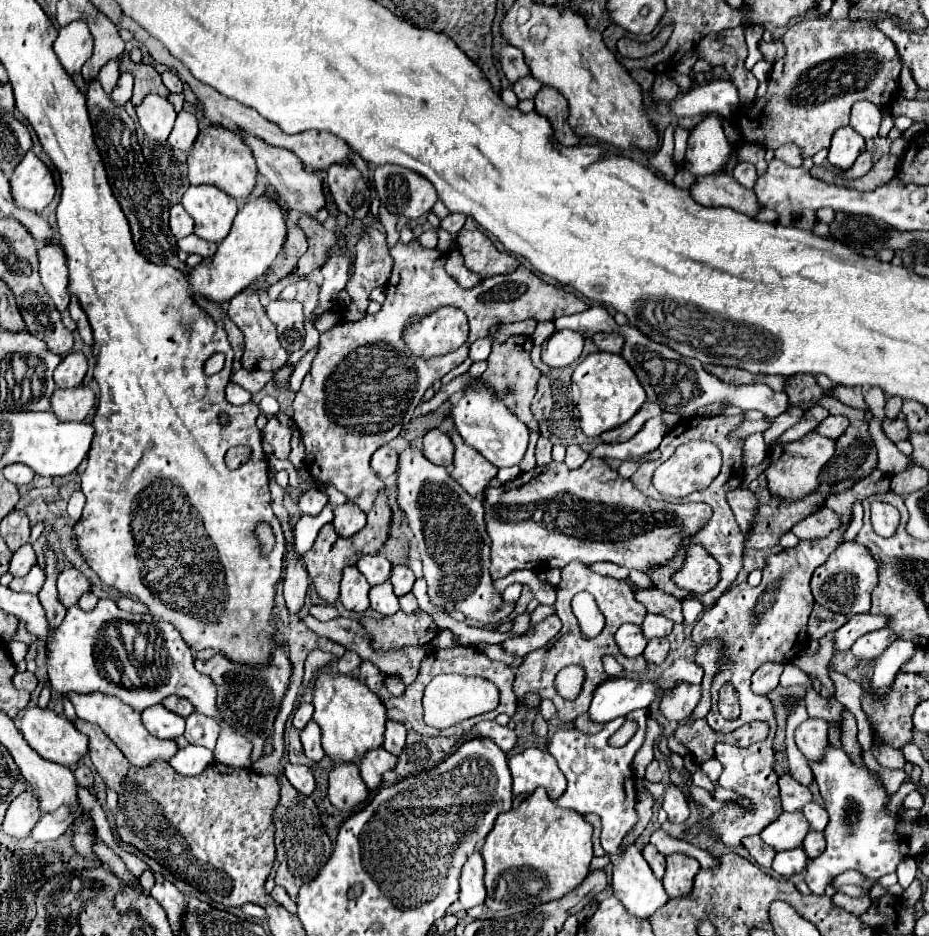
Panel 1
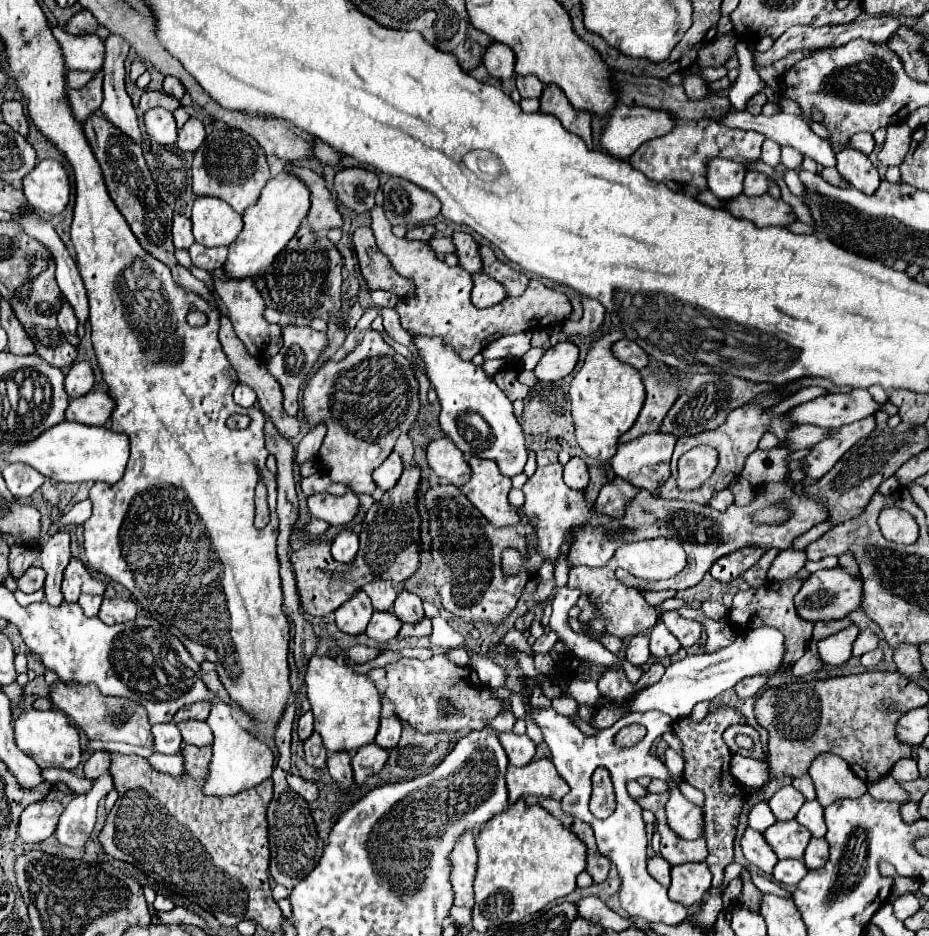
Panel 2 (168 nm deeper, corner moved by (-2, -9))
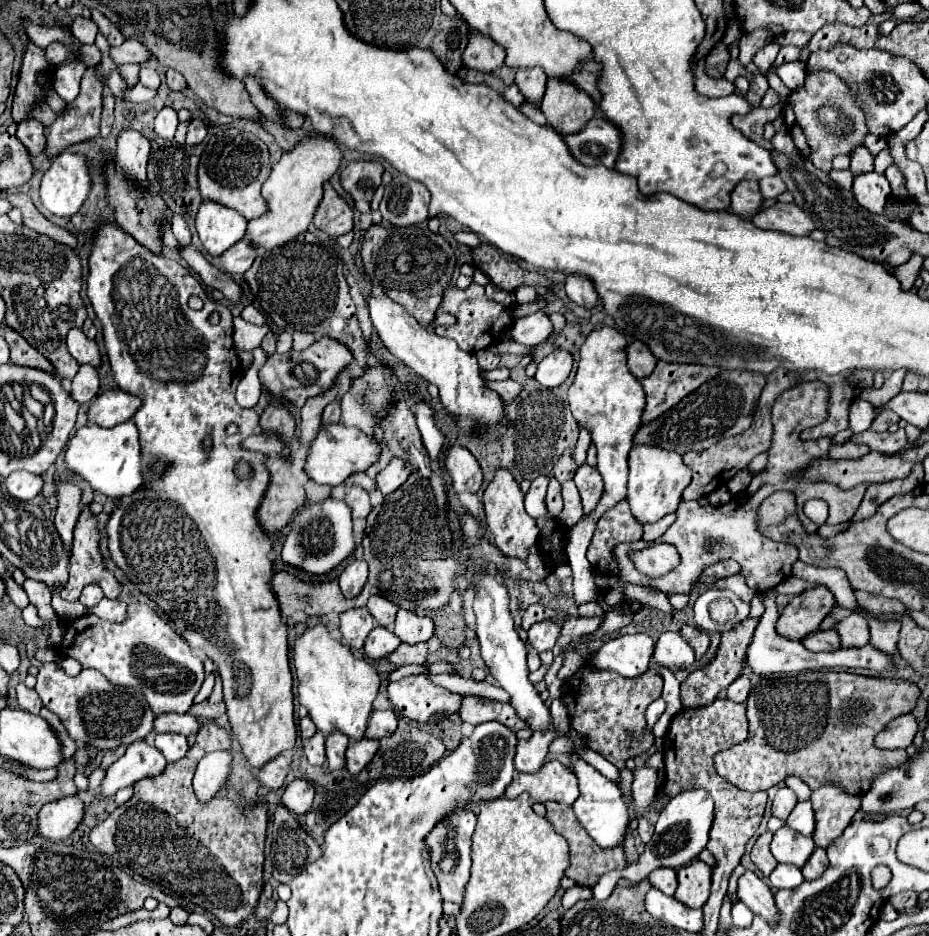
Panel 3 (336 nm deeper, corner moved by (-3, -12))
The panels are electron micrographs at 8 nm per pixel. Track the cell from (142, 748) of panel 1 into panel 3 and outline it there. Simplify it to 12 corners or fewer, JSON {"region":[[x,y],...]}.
{"region":[[40,669],[34,689],[76,743],[142,741],[144,695],[94,669]]}

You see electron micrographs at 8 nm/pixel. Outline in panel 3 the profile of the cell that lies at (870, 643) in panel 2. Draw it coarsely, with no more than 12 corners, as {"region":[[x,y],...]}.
{"region":[[850,615],[836,625],[842,647],[870,643],[864,617]]}

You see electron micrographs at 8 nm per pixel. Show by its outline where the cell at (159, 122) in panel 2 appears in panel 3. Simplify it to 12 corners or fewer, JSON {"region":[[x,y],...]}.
{"region":[[164,107],[154,119],[158,137],[172,141],[178,127],[178,115]]}

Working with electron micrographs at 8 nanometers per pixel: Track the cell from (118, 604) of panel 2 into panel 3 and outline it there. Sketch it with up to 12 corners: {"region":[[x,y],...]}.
{"region":[[102,599],[96,607],[88,609],[102,619],[126,619],[124,601]]}

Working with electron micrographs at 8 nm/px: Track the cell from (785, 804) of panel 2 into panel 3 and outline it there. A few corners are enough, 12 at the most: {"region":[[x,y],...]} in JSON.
{"region":[[778,789],[772,815],[786,821],[796,803],[794,791]]}

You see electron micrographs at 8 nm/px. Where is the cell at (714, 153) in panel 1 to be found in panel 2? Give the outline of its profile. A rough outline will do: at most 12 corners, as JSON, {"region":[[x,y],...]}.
{"region":[[727,158],[709,160],[715,196],[743,194],[745,168]]}

